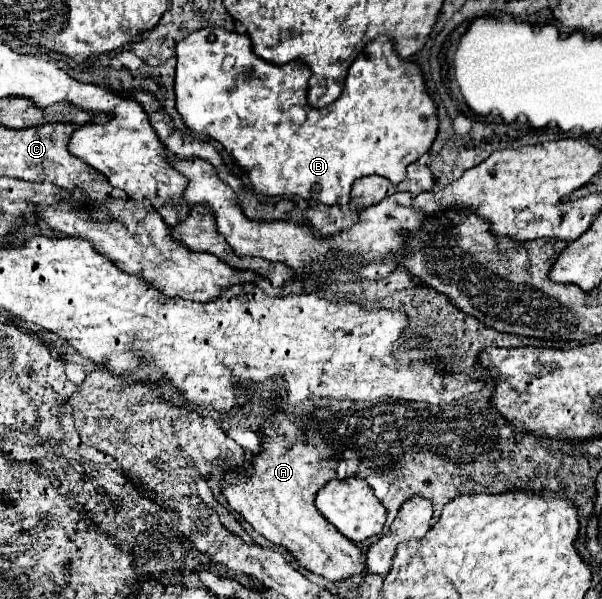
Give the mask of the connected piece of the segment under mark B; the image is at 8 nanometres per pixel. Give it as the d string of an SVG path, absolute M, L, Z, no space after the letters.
M214 26L200 28L176 44L176 110L192 132L218 140L248 172L254 192L262 196L294 194L328 206L346 206L354 180L378 174L398 184L406 178L408 164L430 150L438 132L436 106L424 88L420 68L412 60L402 60L390 38L376 38L364 46L348 68L344 90L332 106L308 106L306 90L310 76L310 68L302 62L276 66L254 56L248 34Z

